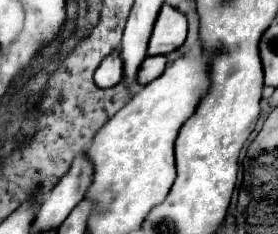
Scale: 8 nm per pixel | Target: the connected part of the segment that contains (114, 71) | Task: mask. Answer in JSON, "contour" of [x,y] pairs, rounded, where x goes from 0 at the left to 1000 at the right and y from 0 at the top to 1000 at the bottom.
{"contour":[[[428,222],[392,231],[363,282],[342,299],[342,359],[356,376],[406,376],[435,350],[442,282],[428,282]]]}

